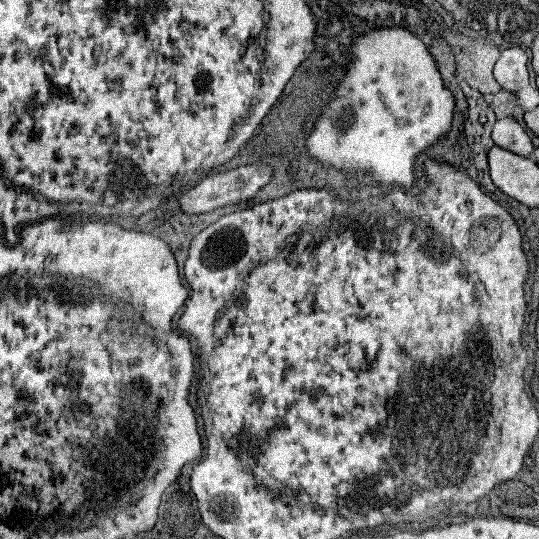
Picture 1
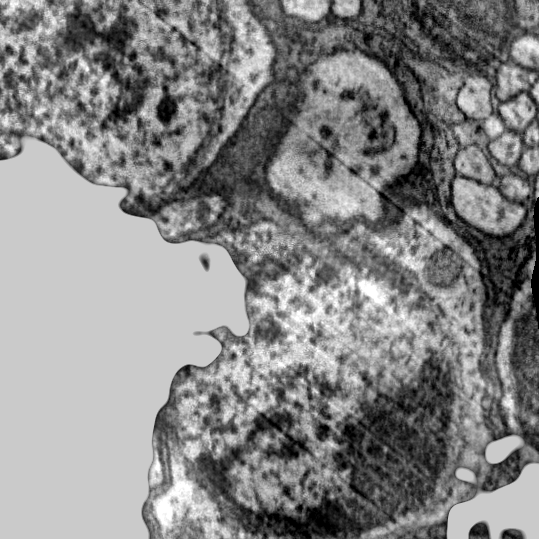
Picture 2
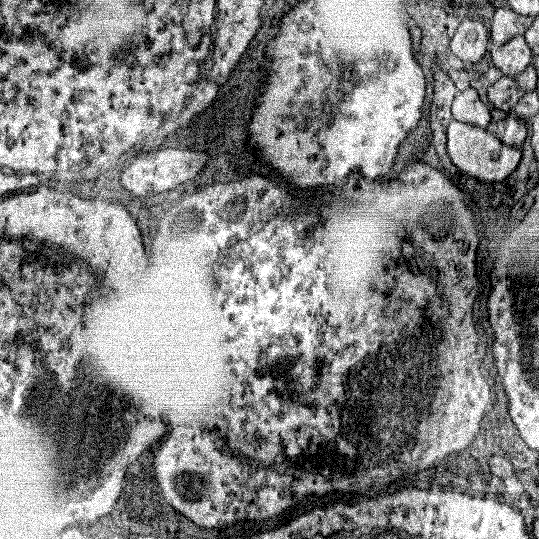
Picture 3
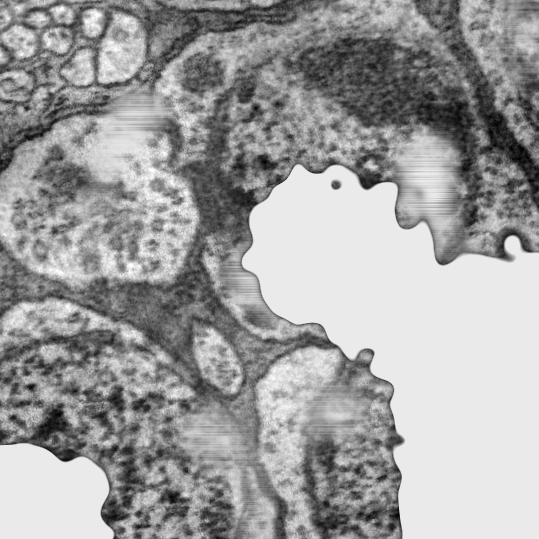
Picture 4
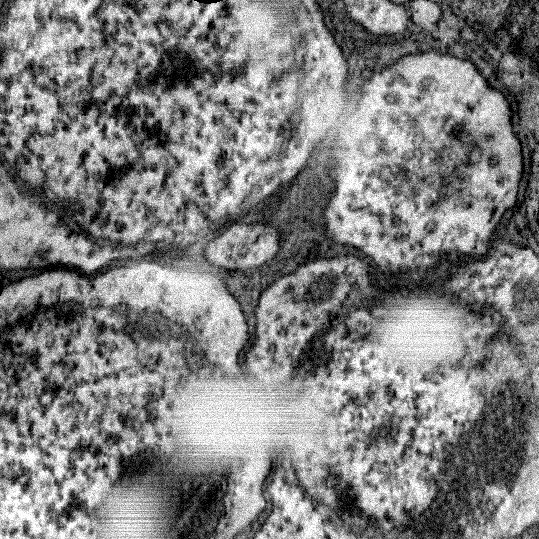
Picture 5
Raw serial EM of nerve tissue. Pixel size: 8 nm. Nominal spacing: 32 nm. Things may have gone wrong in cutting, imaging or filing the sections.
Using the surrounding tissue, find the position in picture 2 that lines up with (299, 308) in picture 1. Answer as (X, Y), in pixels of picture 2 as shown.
(261, 336)

